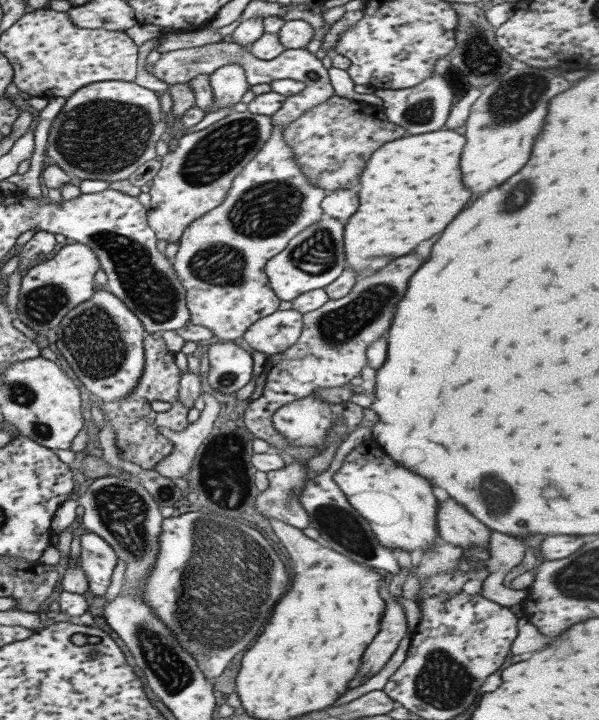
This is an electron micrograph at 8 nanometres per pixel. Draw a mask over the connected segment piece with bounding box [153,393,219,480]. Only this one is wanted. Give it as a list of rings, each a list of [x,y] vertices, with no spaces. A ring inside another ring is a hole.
[[[202,393],[200,396],[204,402],[204,408],[200,411],[198,419],[188,424],[181,432],[166,431],[165,433],[173,443],[173,450],[153,469],[171,480],[179,476],[187,480],[191,459],[217,418],[219,405],[215,398]]]

